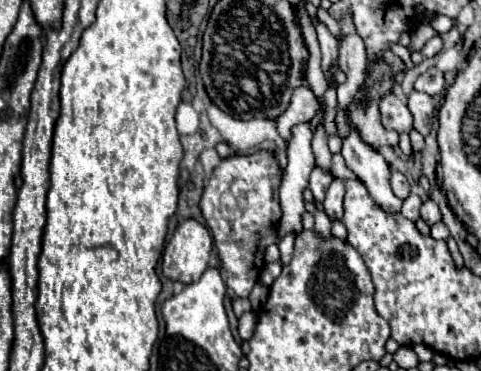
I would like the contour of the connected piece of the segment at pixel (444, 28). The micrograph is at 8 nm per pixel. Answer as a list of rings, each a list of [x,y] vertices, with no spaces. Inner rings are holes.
[[[438,15],[430,24],[437,33],[442,34],[448,32],[454,26],[454,21],[447,16]]]

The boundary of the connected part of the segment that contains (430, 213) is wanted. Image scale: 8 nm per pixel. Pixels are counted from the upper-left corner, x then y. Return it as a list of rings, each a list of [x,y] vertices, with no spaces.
[[[426,200],[426,202],[422,202],[422,218],[432,226],[434,222],[438,222],[438,220],[442,220],[442,214],[440,214],[440,208],[438,208],[438,204],[434,202],[434,200]]]

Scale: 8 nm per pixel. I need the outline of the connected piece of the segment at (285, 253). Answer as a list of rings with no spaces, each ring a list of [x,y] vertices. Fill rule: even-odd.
[[[290,232],[290,234],[286,234],[282,240],[280,240],[280,244],[278,244],[278,248],[280,248],[280,252],[282,252],[282,264],[288,264],[288,260],[290,260],[290,256],[292,256],[292,248],[294,248],[294,236],[292,236],[294,232]]]

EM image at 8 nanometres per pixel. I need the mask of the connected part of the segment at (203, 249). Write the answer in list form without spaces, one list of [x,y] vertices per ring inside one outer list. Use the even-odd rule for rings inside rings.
[[[194,218],[182,220],[164,248],[164,276],[168,276],[170,280],[180,280],[184,284],[198,280],[208,268],[210,248],[212,236],[208,228]]]

